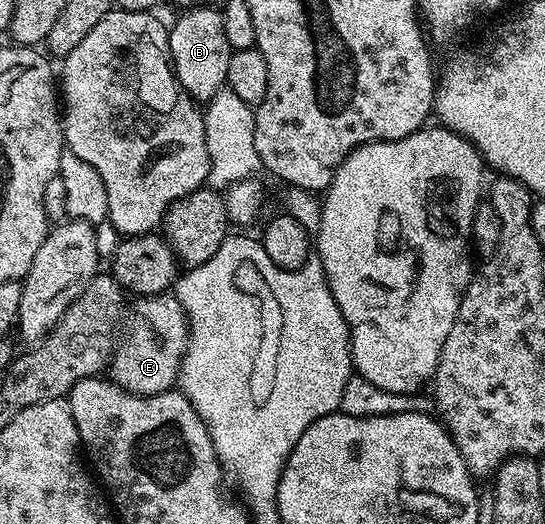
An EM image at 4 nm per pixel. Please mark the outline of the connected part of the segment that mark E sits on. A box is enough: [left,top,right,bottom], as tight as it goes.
[108,291,190,397]

